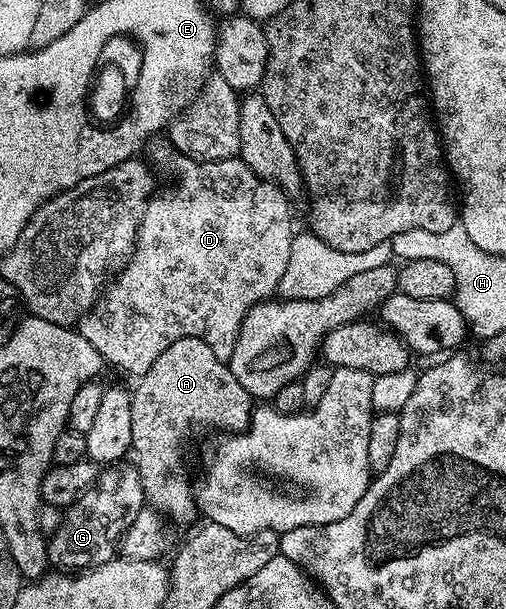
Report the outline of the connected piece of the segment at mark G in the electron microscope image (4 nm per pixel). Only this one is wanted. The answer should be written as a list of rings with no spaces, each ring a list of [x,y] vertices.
[[[121,460],[109,465],[108,470],[97,477],[96,482],[79,500],[72,506],[67,507],[61,516],[58,528],[47,539],[48,560],[51,569],[56,572],[79,572],[82,570],[93,570],[95,566],[101,566],[117,557],[120,548],[120,537],[138,520],[138,512],[142,512],[146,506],[144,501],[144,489],[140,473],[131,461]]]

